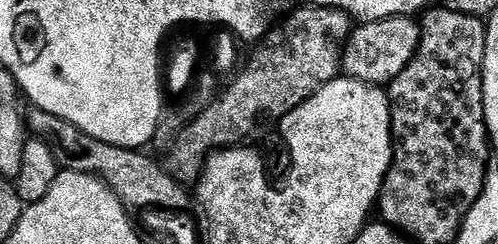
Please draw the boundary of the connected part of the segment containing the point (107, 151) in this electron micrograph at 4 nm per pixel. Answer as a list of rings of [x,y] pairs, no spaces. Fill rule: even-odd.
[[[41,109],[32,111],[33,118],[30,122],[31,128],[38,137],[47,140],[53,149],[60,163],[70,171],[87,172],[92,176],[100,176],[109,185],[115,195],[119,198],[120,204],[126,210],[133,208],[151,208],[150,210],[185,210],[191,200],[185,197],[182,181],[176,175],[164,172],[155,161],[141,150],[132,148],[120,148],[111,146],[107,142],[99,142],[98,139],[91,138],[78,130],[69,122],[64,122],[61,118],[47,114]]]

